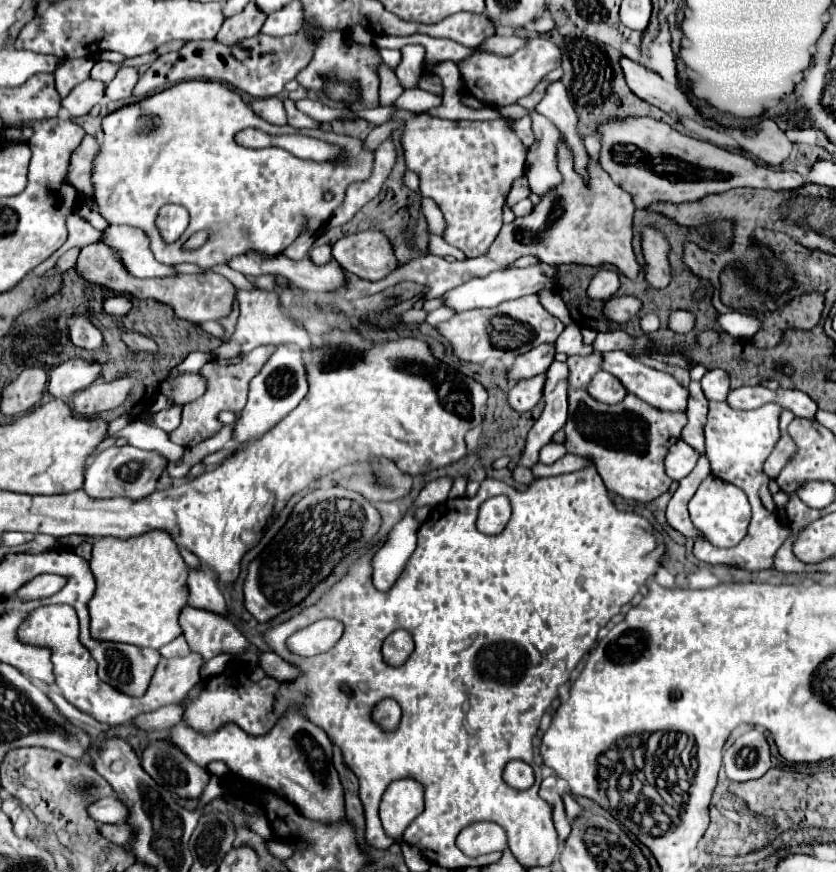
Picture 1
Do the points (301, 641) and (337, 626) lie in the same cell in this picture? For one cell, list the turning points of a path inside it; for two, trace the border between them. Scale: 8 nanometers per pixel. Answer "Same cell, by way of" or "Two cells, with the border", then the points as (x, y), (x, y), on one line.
Same cell, by way of (323, 638)

